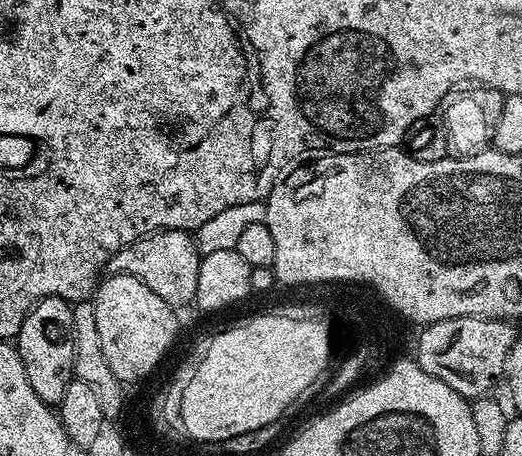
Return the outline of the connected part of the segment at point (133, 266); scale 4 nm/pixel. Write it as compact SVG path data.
M156 230L113 254L108 263L108 270L110 274L136 276L136 280L148 284L148 288L152 288L152 292L156 292L160 300L172 307L181 308L194 302L196 279L200 277L201 263L198 243L187 231Z

